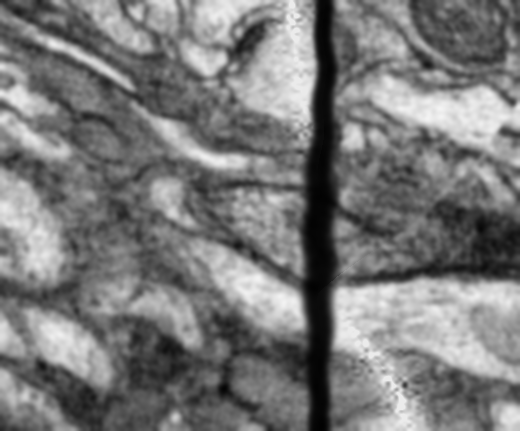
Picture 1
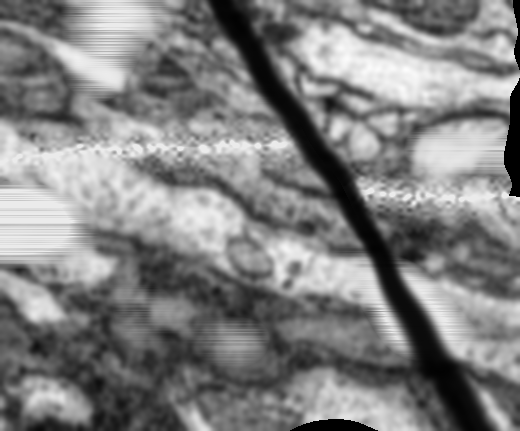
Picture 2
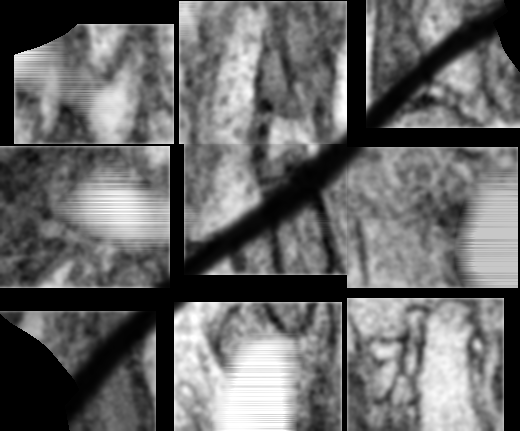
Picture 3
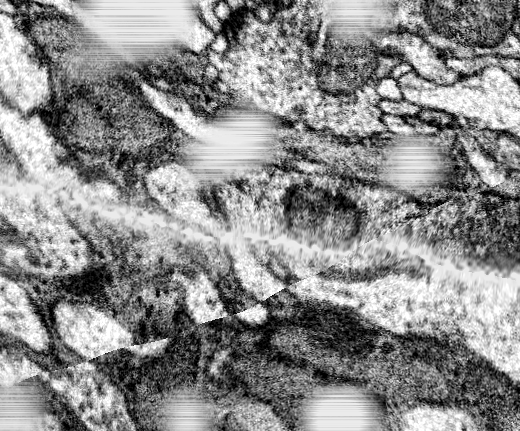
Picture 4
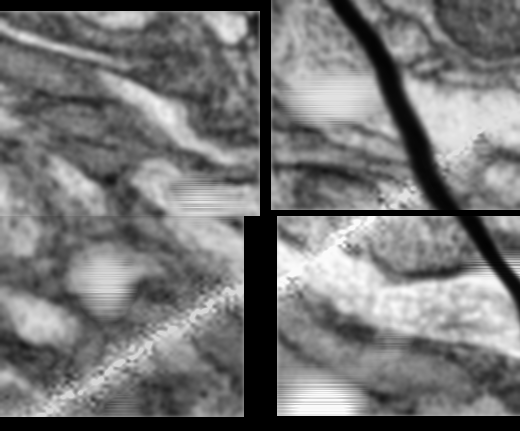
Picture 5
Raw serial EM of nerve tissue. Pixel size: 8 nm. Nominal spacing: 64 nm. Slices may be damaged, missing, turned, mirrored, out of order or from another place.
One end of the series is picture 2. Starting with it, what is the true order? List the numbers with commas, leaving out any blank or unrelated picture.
2, 3, 5, 1, 4

